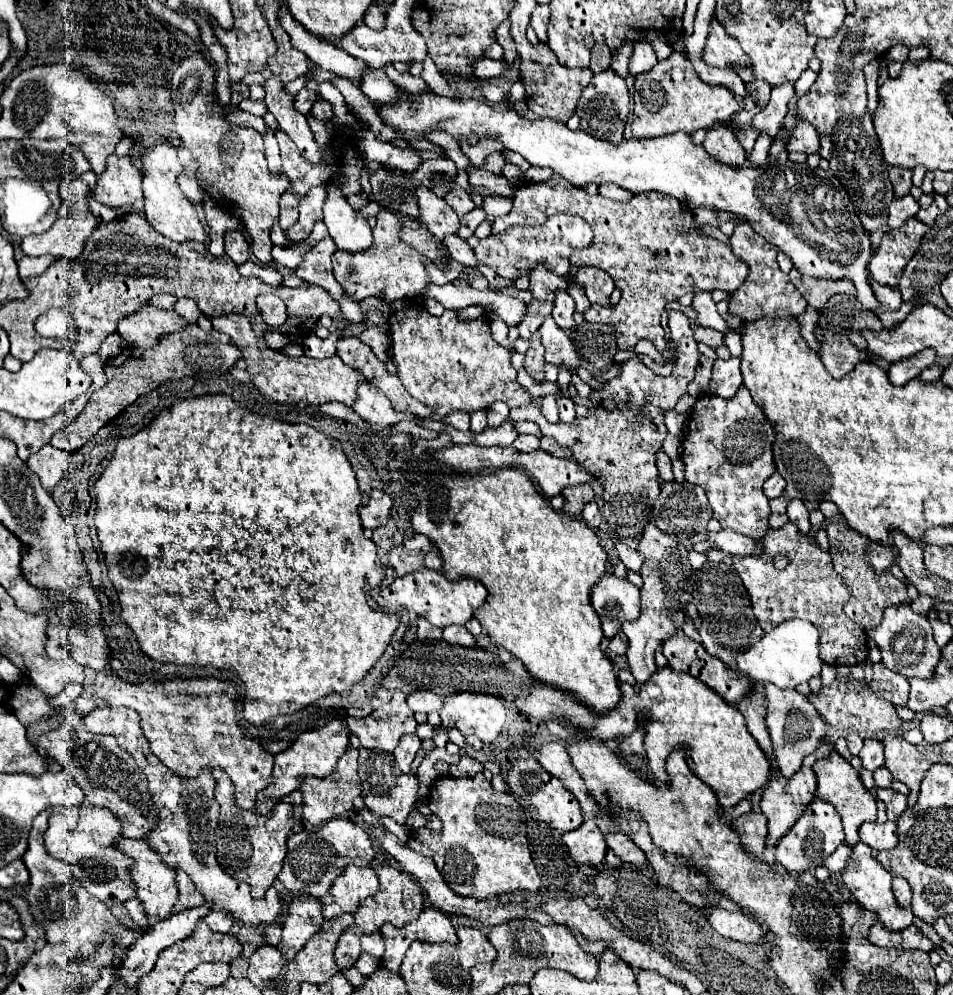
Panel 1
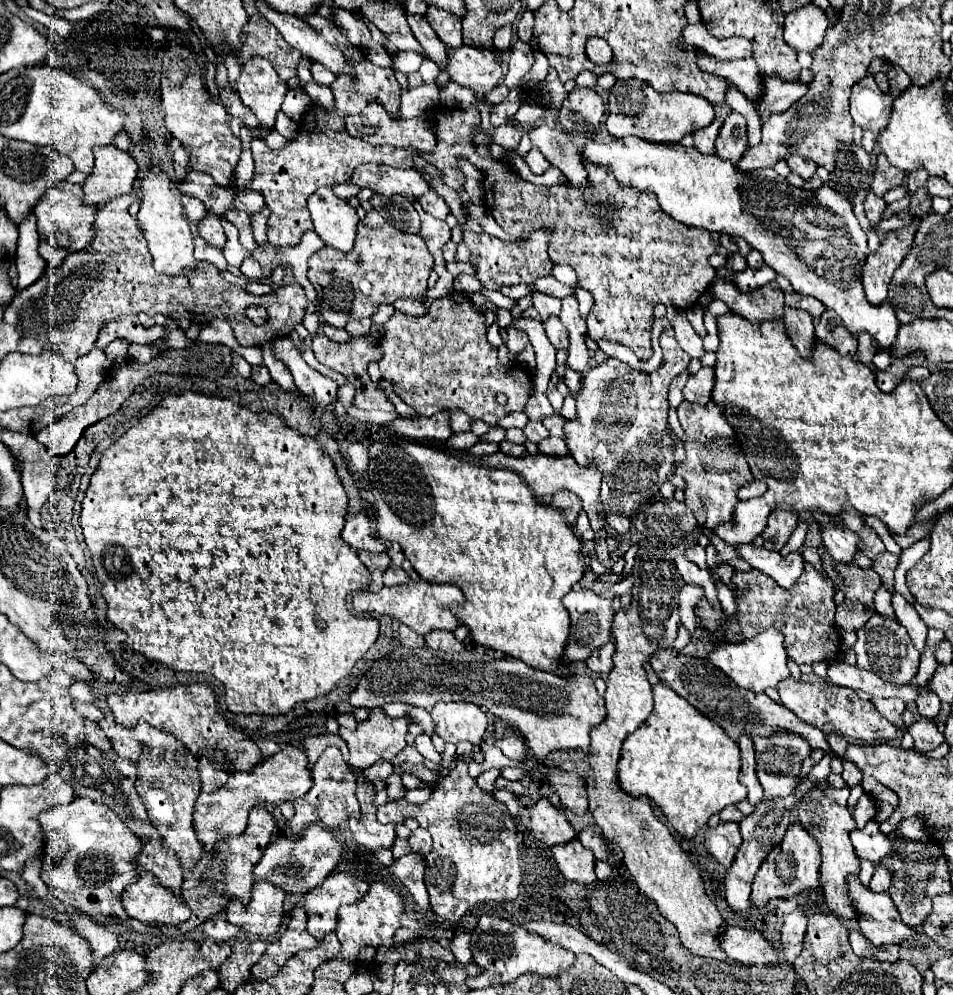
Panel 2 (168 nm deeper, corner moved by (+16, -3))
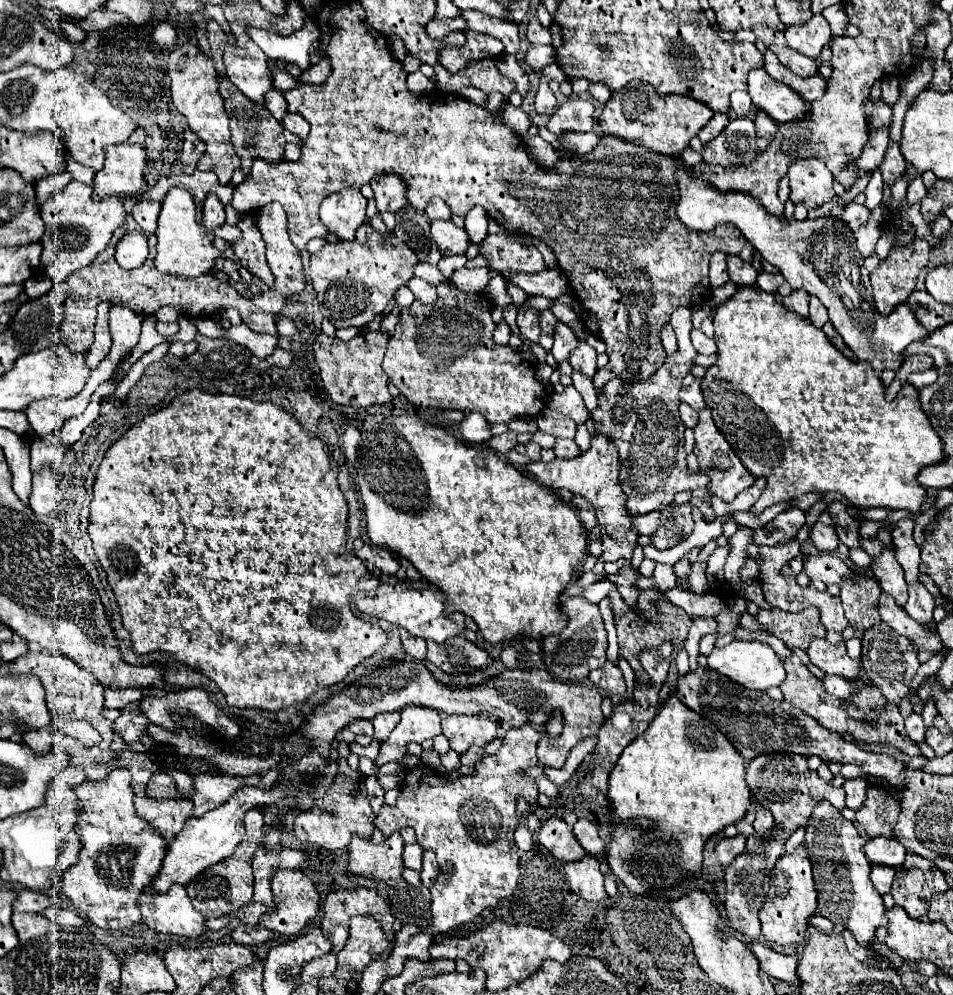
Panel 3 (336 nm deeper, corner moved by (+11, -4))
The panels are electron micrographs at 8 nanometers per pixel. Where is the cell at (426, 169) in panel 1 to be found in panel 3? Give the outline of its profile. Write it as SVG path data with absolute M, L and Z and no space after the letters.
M383 172L381 176L375 176L371 188L375 192L375 202L381 212L395 212L397 208L403 208L407 204L407 182L403 176L397 176L395 172Z

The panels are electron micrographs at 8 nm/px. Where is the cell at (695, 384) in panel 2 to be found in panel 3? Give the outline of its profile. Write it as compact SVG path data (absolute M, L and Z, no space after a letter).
M695 378L695 382L691 386L683 386L679 392L679 400L687 402L693 410L705 408L705 400L703 400L703 392L701 392L701 378Z

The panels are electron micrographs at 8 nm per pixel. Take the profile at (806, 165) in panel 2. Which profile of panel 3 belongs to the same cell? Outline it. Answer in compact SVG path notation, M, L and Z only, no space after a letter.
M797 160L789 166L787 176L791 180L791 200L795 204L803 202L807 208L817 208L835 196L833 176L823 160Z

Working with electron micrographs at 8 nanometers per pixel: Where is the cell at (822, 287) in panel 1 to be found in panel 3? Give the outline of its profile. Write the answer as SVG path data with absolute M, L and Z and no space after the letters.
M811 296L811 300L809 300L809 320L815 328L823 328L823 324L829 320L827 308L815 296Z

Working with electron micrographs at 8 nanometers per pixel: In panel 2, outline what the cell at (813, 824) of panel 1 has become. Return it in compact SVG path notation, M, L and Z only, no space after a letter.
M800 823L788 827L780 845L776 845L766 861L762 863L754 883L752 883L752 903L762 913L774 913L776 907L770 903L772 899L790 899L804 891L814 891L818 887L818 869L820 869L820 847L814 837L800 827Z

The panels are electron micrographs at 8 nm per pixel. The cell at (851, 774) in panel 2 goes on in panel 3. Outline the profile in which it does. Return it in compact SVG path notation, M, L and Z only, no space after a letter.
M857 776L857 778L847 778L843 788L845 788L845 794L847 794L847 800L845 800L845 806L847 808L861 808L863 800L865 800L865 792L867 792L867 780L863 776Z

